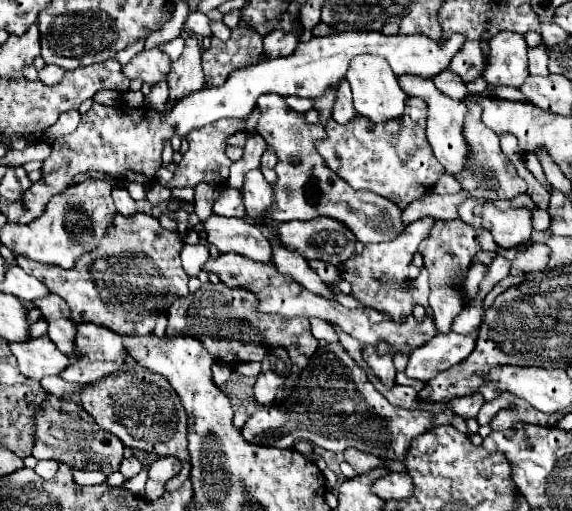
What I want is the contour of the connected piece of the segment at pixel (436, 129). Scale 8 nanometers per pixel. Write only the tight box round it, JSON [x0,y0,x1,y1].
[398,75,470,175]

